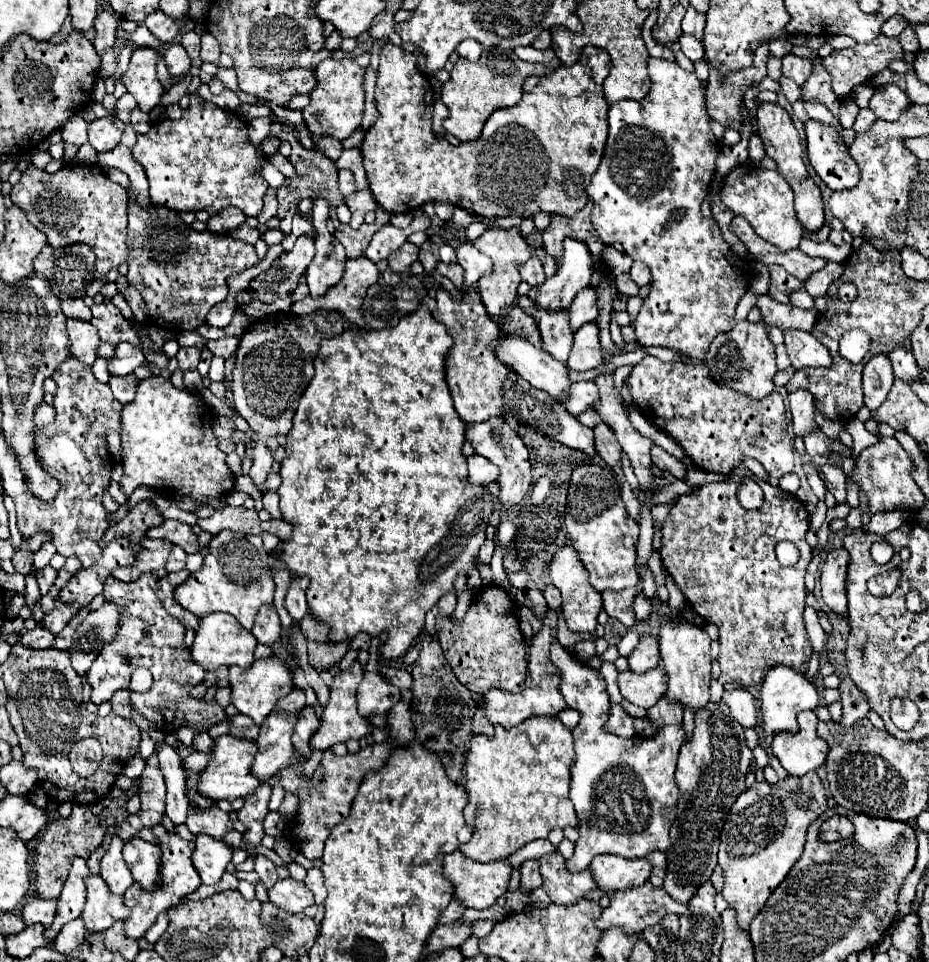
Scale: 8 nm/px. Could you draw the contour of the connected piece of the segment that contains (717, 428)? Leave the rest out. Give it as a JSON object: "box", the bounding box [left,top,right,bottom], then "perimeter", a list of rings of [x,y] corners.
{"box":[627,355,793,487],"perimeter":[[[645,355],[635,365],[627,383],[641,413],[677,439],[697,467],[713,473],[731,473],[743,463],[743,457],[753,457],[765,467],[773,487],[785,473],[793,471],[793,445],[787,433],[783,397],[777,391],[761,401],[753,401],[717,385],[709,377],[707,365],[665,363],[651,355]]]}

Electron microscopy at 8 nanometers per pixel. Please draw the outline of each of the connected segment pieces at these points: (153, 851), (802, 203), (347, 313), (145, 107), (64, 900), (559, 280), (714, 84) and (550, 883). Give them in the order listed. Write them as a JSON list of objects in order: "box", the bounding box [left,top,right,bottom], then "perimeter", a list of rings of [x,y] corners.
[{"box":[123,837,161,891],"perimeter":[[[133,837],[123,847],[125,863],[129,865],[129,871],[133,875],[133,881],[141,885],[145,891],[153,891],[161,885],[159,877],[159,865],[161,865],[161,849],[157,845],[151,845],[139,837]]]},{"box":[757,103,825,231],"perimeter":[[[761,103],[759,111],[757,111],[757,123],[759,123],[759,137],[765,145],[765,153],[777,163],[777,171],[781,171],[781,175],[785,177],[785,181],[791,185],[793,193],[795,193],[795,213],[797,219],[801,221],[801,225],[807,231],[819,231],[821,225],[825,223],[825,215],[823,215],[823,199],[821,199],[821,191],[815,185],[815,181],[811,179],[805,163],[803,163],[803,147],[801,147],[801,139],[799,133],[789,117],[789,113],[777,105],[777,103]]]},{"box":[291,257,379,329],"perimeter":[[[367,257],[349,259],[345,265],[343,279],[337,285],[333,285],[333,289],[329,289],[325,297],[319,299],[305,297],[303,301],[297,301],[291,307],[291,311],[295,315],[309,315],[319,309],[339,311],[343,317],[349,319],[349,323],[357,325],[359,329],[369,329],[363,319],[363,311],[359,309],[363,305],[363,297],[367,289],[373,283],[377,283],[377,279],[379,279],[379,269],[371,259]]]},{"box":[121,47,165,113],"perimeter":[[[151,47],[135,49],[131,63],[121,77],[127,91],[135,97],[137,107],[145,113],[149,113],[153,107],[157,107],[165,93],[163,85],[157,79],[155,61],[157,61],[155,49],[151,49]]]},{"box":[45,859,89,943],"perimeter":[[[77,859],[73,861],[73,867],[69,871],[69,877],[65,881],[65,887],[61,891],[61,897],[57,901],[57,915],[53,925],[45,931],[45,937],[49,943],[55,941],[55,937],[59,935],[59,931],[63,929],[63,925],[71,919],[81,917],[81,909],[85,905],[85,883],[83,879],[89,875],[87,869],[87,861],[85,859]]]},{"box":[529,239,593,311],"perimeter":[[[565,239],[565,253],[563,263],[559,265],[557,273],[547,279],[543,285],[529,291],[529,299],[535,301],[541,309],[561,311],[567,309],[573,297],[589,285],[593,275],[593,259],[587,251],[587,245],[581,241]]]},{"box":[707,43,767,129],"perimeter":[[[767,43],[759,45],[755,51],[755,61],[751,67],[729,73],[729,79],[715,81],[715,71],[709,67],[709,79],[707,79],[707,111],[711,119],[719,121],[723,127],[741,129],[741,113],[739,105],[743,99],[743,93],[747,87],[759,83],[767,73]]]},{"box":[539,853,593,905],"perimeter":[[[551,853],[539,859],[539,873],[543,877],[543,889],[545,893],[551,897],[553,903],[557,905],[573,905],[575,901],[583,899],[583,893],[587,893],[593,887],[593,875],[589,873],[589,869],[581,871],[581,873],[569,873],[565,869],[565,859],[561,857],[561,853]]]}]

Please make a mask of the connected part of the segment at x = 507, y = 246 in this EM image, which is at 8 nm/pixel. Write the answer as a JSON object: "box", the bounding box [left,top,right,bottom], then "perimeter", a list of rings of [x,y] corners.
{"box":[473,227,531,317],"perimeter":[[[497,227],[489,229],[479,239],[475,239],[473,245],[481,253],[485,253],[485,255],[489,255],[493,259],[493,271],[487,277],[481,277],[477,287],[479,287],[483,305],[487,309],[487,315],[489,317],[499,317],[503,313],[503,309],[513,305],[513,301],[517,299],[517,285],[521,283],[521,275],[519,275],[517,267],[519,267],[519,263],[523,263],[523,261],[527,261],[531,257],[531,247],[527,245],[525,237],[521,235],[521,231],[517,227],[509,229],[509,231],[497,229]]]}

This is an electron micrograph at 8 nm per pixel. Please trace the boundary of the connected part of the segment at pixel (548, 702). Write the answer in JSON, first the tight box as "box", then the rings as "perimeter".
{"box":[479,621,565,729],"perimeter":[[[543,621],[543,631],[533,637],[533,645],[529,649],[529,667],[527,667],[527,681],[525,689],[521,693],[505,693],[499,689],[489,689],[481,695],[479,705],[485,709],[485,715],[491,725],[503,725],[505,729],[511,729],[519,725],[521,721],[533,717],[533,715],[547,715],[557,717],[557,713],[565,707],[565,701],[557,689],[557,669],[553,669],[553,663],[549,661],[549,621]]]}

